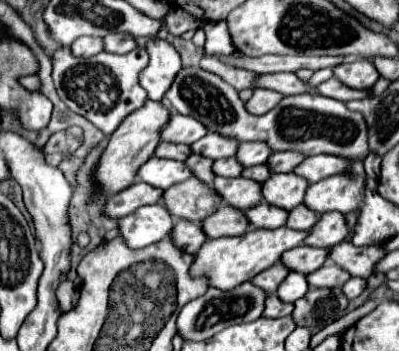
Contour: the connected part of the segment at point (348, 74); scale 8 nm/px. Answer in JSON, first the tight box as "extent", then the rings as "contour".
{"extent":[332,58,380,90],"contour":[[[362,58],[344,62],[340,66],[334,66],[332,70],[334,70],[334,78],[338,78],[344,86],[356,90],[366,90],[380,78],[380,74],[374,70],[374,64]]]}

